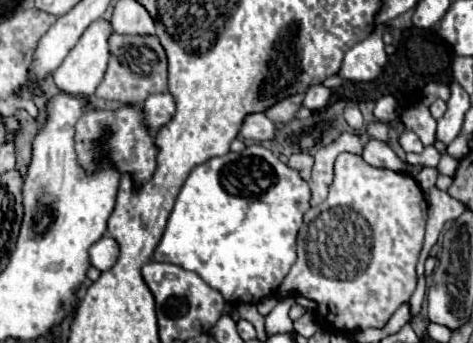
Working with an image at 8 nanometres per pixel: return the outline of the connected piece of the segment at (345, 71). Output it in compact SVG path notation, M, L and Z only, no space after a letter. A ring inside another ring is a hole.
M377 26L369 38L357 42L353 48L345 52L345 58L339 70L341 78L355 80L355 82L369 82L377 78L383 64L387 62L387 54L381 40L383 32L385 32L385 26Z

